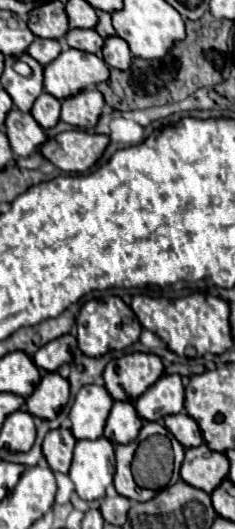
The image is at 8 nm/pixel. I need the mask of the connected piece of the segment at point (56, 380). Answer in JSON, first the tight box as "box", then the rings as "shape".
{"box":[26,372,70,420],"shape":[[[48,372],[42,376],[36,392],[26,398],[26,410],[42,420],[54,420],[60,410],[66,406],[70,396],[68,380],[64,380],[58,372]]]}

